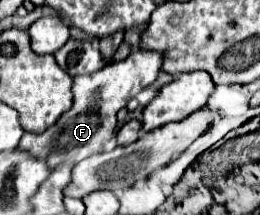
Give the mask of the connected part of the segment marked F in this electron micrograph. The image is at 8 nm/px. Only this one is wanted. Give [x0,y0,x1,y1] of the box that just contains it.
[18,51,162,169]

